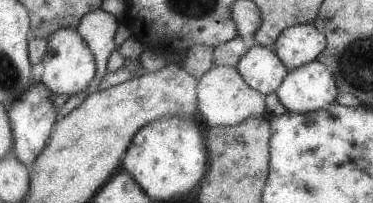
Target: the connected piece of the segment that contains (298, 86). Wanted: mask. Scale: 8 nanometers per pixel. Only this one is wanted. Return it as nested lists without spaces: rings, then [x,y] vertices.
[[[315,59],[290,70],[276,94],[288,111],[299,114],[311,113],[335,103],[339,92],[333,72]]]

